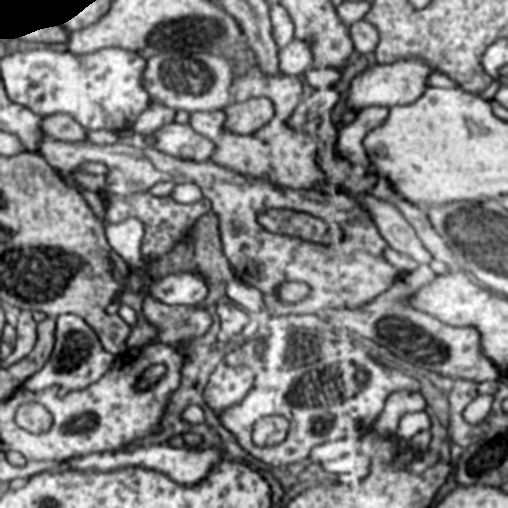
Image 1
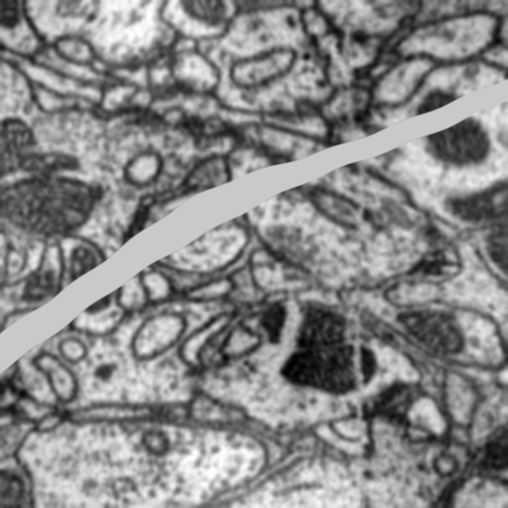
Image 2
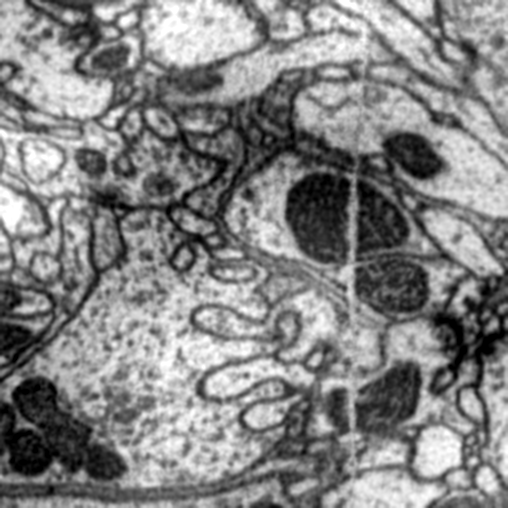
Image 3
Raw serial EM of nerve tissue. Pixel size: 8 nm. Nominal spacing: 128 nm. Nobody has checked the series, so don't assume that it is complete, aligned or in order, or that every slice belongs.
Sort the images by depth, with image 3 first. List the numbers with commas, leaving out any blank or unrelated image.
3, 1, 2

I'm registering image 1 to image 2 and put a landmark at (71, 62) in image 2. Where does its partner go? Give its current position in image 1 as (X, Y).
(46, 124)

